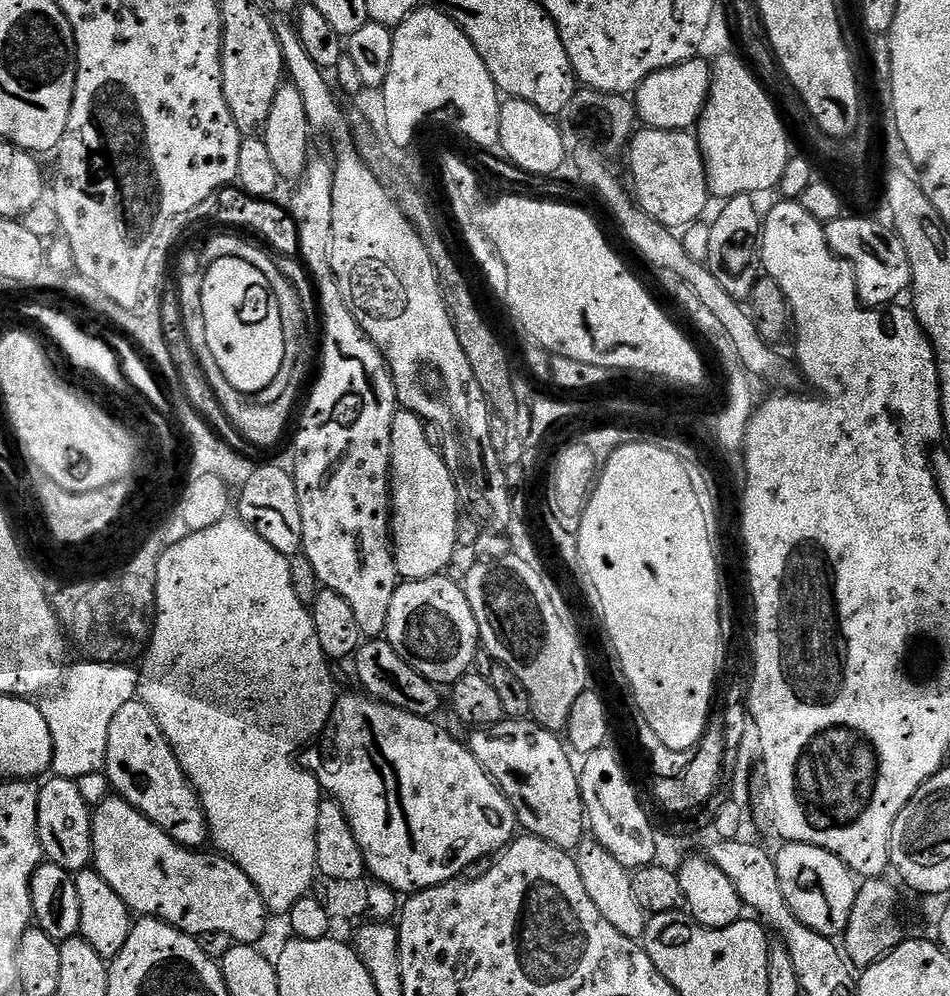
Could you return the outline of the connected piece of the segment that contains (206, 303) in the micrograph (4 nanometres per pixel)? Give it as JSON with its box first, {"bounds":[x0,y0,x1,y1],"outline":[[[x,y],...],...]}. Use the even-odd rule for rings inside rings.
{"bounds":[202,258,284,394],"outline":[[[222,258],[204,272],[202,311],[203,317],[206,318],[206,335],[211,353],[214,354],[214,359],[221,367],[226,380],[236,390],[245,394],[263,393],[268,380],[273,380],[276,376],[276,367],[282,362],[284,353],[282,318],[276,317],[277,303],[268,298],[270,293],[272,287],[268,284],[266,274],[262,274],[262,270],[258,270],[256,265],[242,258]]]}

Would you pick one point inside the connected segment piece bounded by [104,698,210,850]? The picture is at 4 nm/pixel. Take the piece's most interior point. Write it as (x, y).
(143, 770)

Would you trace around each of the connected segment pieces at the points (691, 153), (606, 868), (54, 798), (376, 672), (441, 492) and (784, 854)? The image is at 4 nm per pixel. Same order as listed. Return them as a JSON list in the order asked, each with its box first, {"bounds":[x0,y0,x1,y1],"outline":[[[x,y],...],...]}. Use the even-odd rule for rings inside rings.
[{"bounds":[627,127,710,230],"outline":[[[641,127],[628,141],[627,156],[632,184],[636,187],[634,200],[646,215],[658,221],[663,228],[673,230],[684,230],[704,216],[710,201],[708,171],[700,141],[691,131]]]},{"bounds":[574,838,649,940],"outline":[[[586,838],[580,843],[579,848],[574,852],[578,874],[582,874],[582,883],[586,886],[586,894],[590,894],[594,906],[602,910],[602,918],[614,926],[614,930],[626,934],[626,938],[640,940],[643,937],[648,925],[649,913],[645,912],[642,906],[638,906],[638,898],[634,895],[634,882],[632,872],[606,850],[595,838]]]},{"bounds":[38,775,92,874],"outline":[[[53,775],[39,785],[38,836],[45,857],[73,874],[83,872],[92,864],[92,814],[82,798],[77,781]],[[48,780],[48,781],[47,781]]]},{"bounds":[354,638,441,717],"outline":[[[372,638],[367,642],[361,643],[359,652],[354,657],[356,663],[356,676],[360,679],[360,684],[365,693],[373,700],[379,700],[382,704],[389,704],[395,708],[406,710],[415,716],[435,717],[436,711],[440,708],[440,692],[441,689],[433,684],[431,680],[425,678],[421,672],[414,670],[414,666],[410,666],[402,656],[398,654],[398,650],[394,650],[394,646],[389,644],[387,639]]]},{"bounds":[390,410,462,581],"outline":[[[397,410],[390,426],[390,446],[392,447],[392,471],[390,473],[390,515],[392,518],[392,547],[396,554],[396,569],[401,581],[425,580],[441,575],[444,568],[458,553],[458,530],[462,519],[460,495],[456,480],[444,461],[443,451],[432,445],[428,437],[429,429],[425,421],[407,410]]]},{"bounds":[774,842,858,937],"outline":[[[784,842],[779,846],[781,847],[780,853],[776,852],[774,857],[782,894],[786,894],[786,902],[790,906],[790,910],[802,923],[810,926],[810,930],[814,930],[823,936],[839,937],[850,922],[850,910],[854,910],[854,898],[858,887],[857,877],[837,856],[822,850],[818,846],[791,842]]]}]

